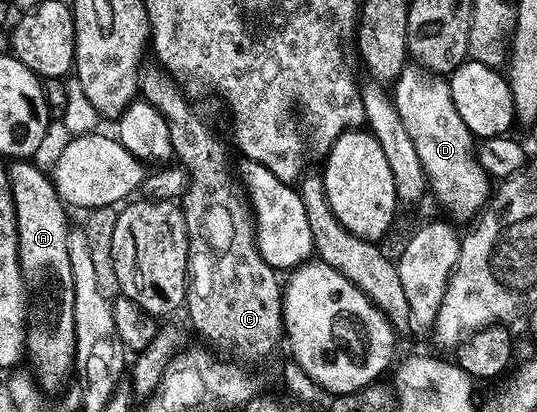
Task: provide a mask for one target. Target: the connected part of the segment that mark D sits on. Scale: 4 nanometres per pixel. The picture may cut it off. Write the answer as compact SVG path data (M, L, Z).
M409 64L395 83L397 111L419 152L425 174L429 177L431 194L441 201L452 221L472 223L489 205L495 186L475 153L473 133L463 124L459 108L451 97L451 88L444 77L430 74L417 64Z

